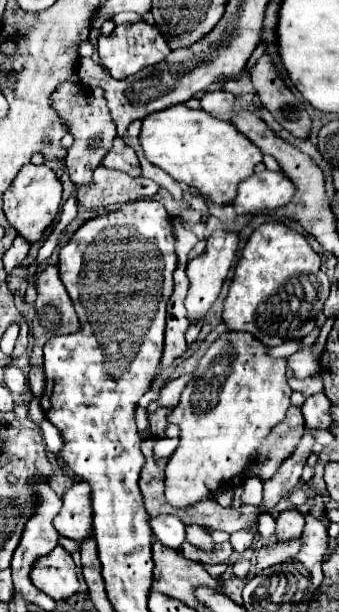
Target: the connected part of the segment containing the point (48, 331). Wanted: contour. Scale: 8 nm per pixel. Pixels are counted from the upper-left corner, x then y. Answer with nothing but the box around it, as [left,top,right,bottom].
[30,267,80,369]

